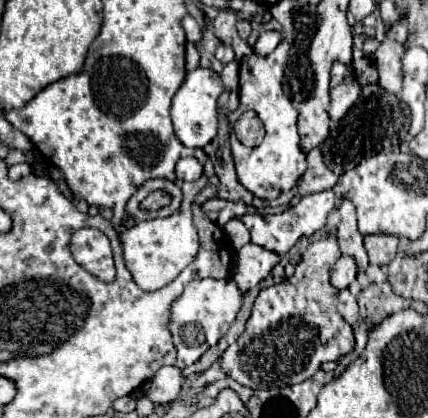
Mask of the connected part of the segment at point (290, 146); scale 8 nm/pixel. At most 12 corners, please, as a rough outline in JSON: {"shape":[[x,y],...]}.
{"shape":[[291,45],[239,69],[239,109],[265,137],[245,147],[231,131],[239,183],[275,201],[307,169],[297,109],[281,89]]}

